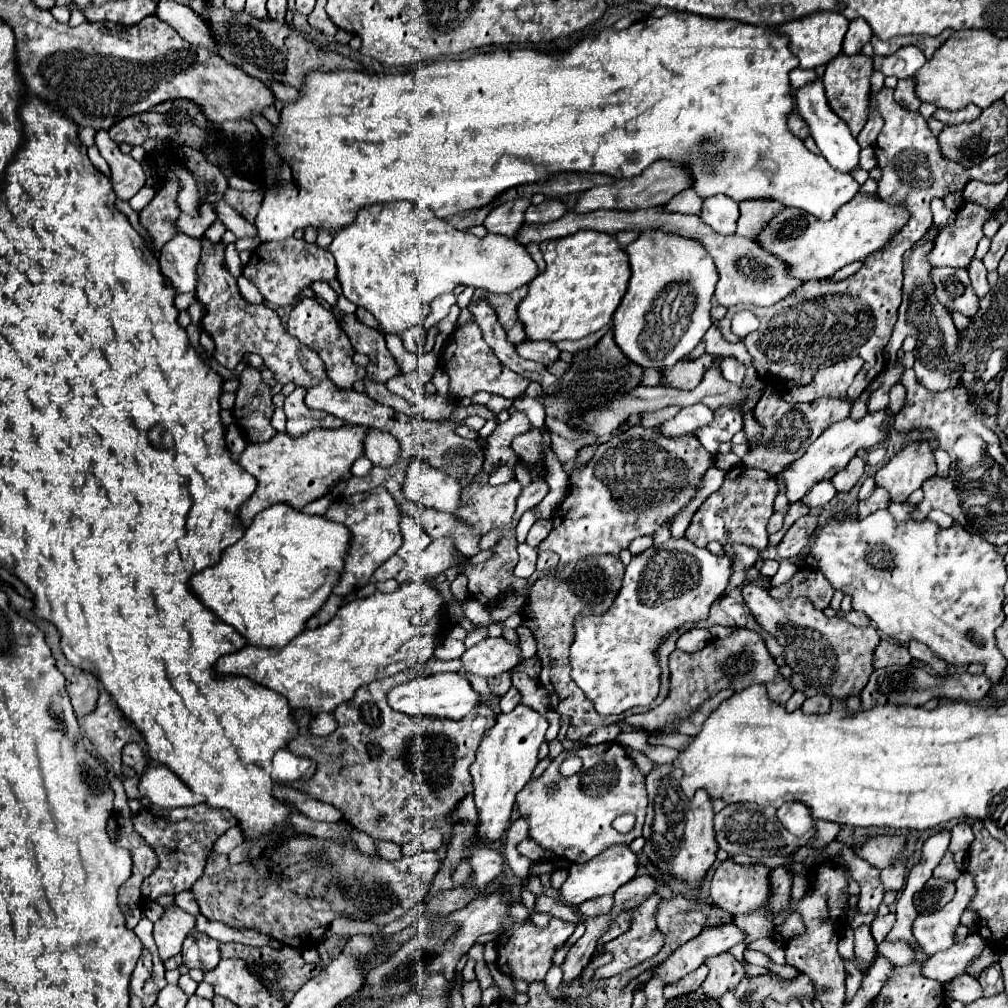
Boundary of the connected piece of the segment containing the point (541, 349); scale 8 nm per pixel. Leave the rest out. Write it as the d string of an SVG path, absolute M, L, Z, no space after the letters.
M527 339L515 347L517 347L517 355L531 359L531 361L537 361L537 363L543 363L543 365L547 365L559 357L559 349L549 341L529 341Z

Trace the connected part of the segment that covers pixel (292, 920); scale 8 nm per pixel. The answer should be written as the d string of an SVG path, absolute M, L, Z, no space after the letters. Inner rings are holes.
M319 837L289 839L289 843L281 843L269 855L273 861L271 867L277 873L283 873L281 881L267 879L263 863L239 863L239 869L235 869L229 865L227 855L217 855L211 851L205 865L205 875L197 879L191 891L201 907L201 913L209 921L221 921L231 929L255 929L283 945L301 949L317 945L323 939L329 923L341 915L351 915L357 921L371 921L377 925L393 923L425 899L429 883L441 867L441 857L437 851L421 851L399 861L385 861L381 857L361 855L351 843L327 841Z

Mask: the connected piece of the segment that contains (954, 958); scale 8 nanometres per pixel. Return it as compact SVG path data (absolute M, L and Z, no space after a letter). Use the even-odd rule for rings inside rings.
M977 933L969 935L965 941L955 943L953 947L939 951L937 955L931 955L925 963L925 977L947 983L951 979L955 979L957 975L965 975L967 967L971 965L971 961L975 961L981 951L985 949L985 939Z

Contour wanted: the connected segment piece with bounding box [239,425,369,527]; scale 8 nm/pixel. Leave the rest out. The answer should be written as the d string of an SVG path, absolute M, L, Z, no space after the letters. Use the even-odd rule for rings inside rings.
M343 425L337 429L317 427L317 431L307 431L297 439L291 439L293 435L277 433L267 443L249 443L239 457L239 465L255 475L259 485L251 499L241 507L243 525L249 527L257 513L269 509L275 503L289 503L295 509L301 509L333 491L339 481L351 477L351 465L363 457L363 441L367 433L369 429L361 425Z

